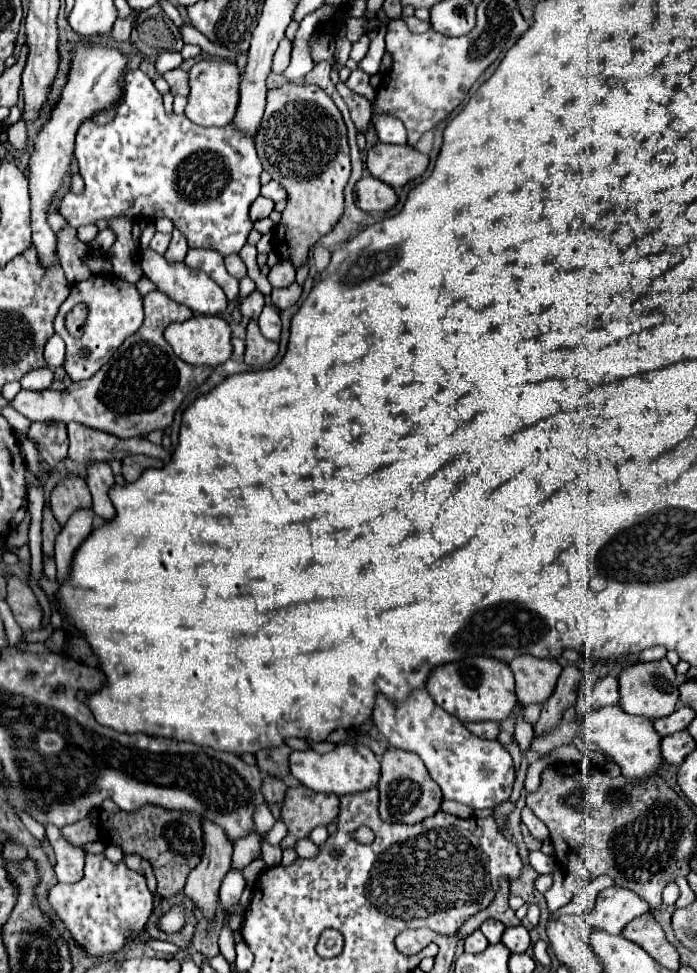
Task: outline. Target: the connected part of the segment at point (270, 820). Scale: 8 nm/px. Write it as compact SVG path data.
M260 805L260 807L258 807L258 811L254 813L254 821L256 821L256 827L254 827L252 831L266 833L266 831L272 829L272 825L274 825L274 817L272 817L268 805Z

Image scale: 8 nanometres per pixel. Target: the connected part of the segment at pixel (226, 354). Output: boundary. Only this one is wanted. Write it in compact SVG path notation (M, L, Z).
M194 315L184 323L170 323L164 329L164 339L174 349L176 357L190 365L222 365L232 355L232 343L230 343L230 325L218 317L218 315Z

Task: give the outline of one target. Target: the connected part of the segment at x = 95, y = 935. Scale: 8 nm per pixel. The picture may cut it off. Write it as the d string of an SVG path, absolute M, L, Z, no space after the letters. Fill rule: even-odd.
M87 852L84 866L84 877L78 883L56 883L48 891L48 903L56 911L62 925L70 931L72 941L88 955L88 957L114 957L124 949L128 937L144 933L144 927L152 915L152 893L146 887L146 879L128 869L124 863L112 863L106 855L92 855Z

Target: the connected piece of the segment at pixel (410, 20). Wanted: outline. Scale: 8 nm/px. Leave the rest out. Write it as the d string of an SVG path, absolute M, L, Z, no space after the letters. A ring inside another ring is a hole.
M404 15L401 18L406 22L410 31L414 33L425 33L431 29L429 20L423 21L416 17L404 17Z

